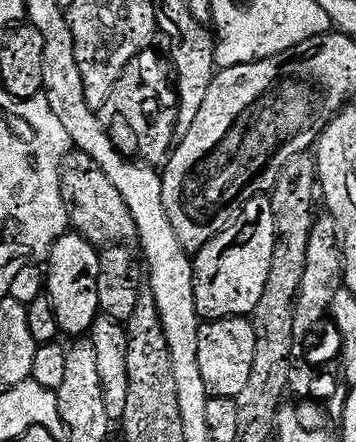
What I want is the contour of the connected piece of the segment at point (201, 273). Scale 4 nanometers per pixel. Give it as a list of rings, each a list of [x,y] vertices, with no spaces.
[[[260,196],[249,200],[249,204],[245,204],[245,208],[240,212],[238,220],[197,251],[193,265],[195,303],[200,319],[254,315],[257,300],[261,300],[261,292],[265,292],[265,280],[269,280],[276,233],[277,215],[271,199]]]

